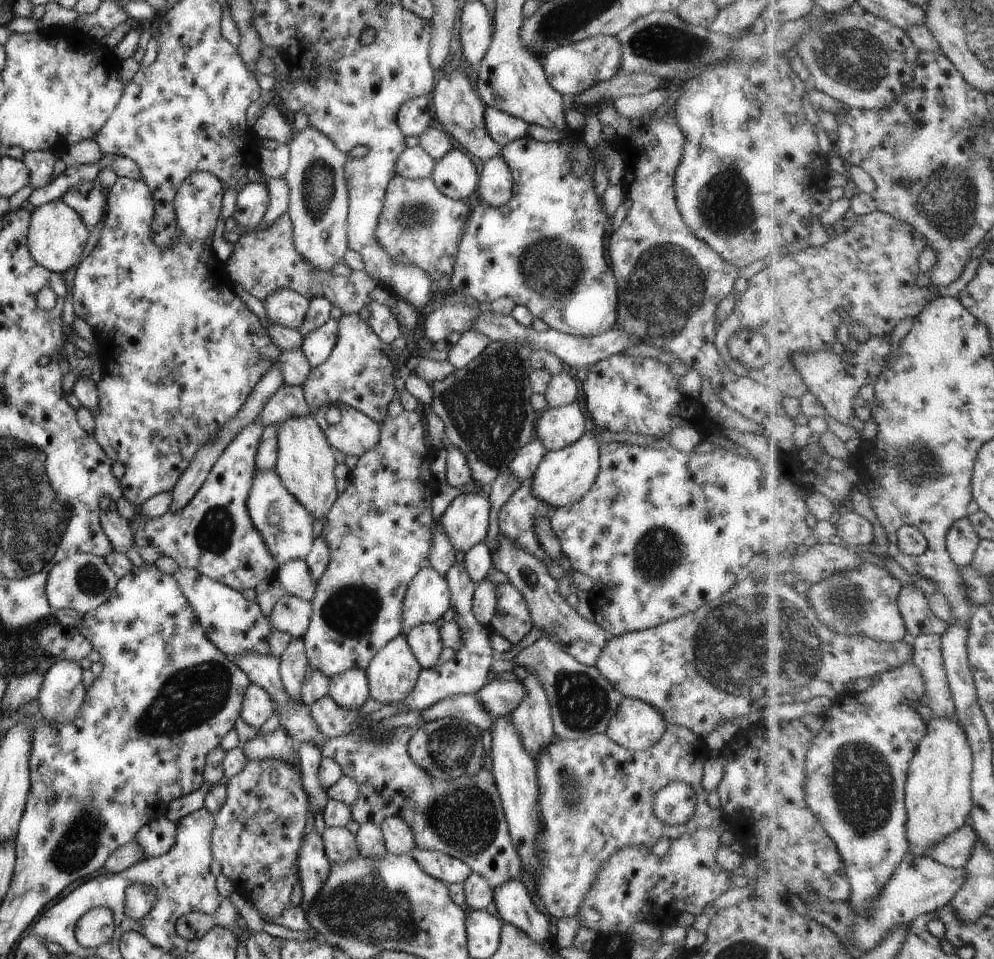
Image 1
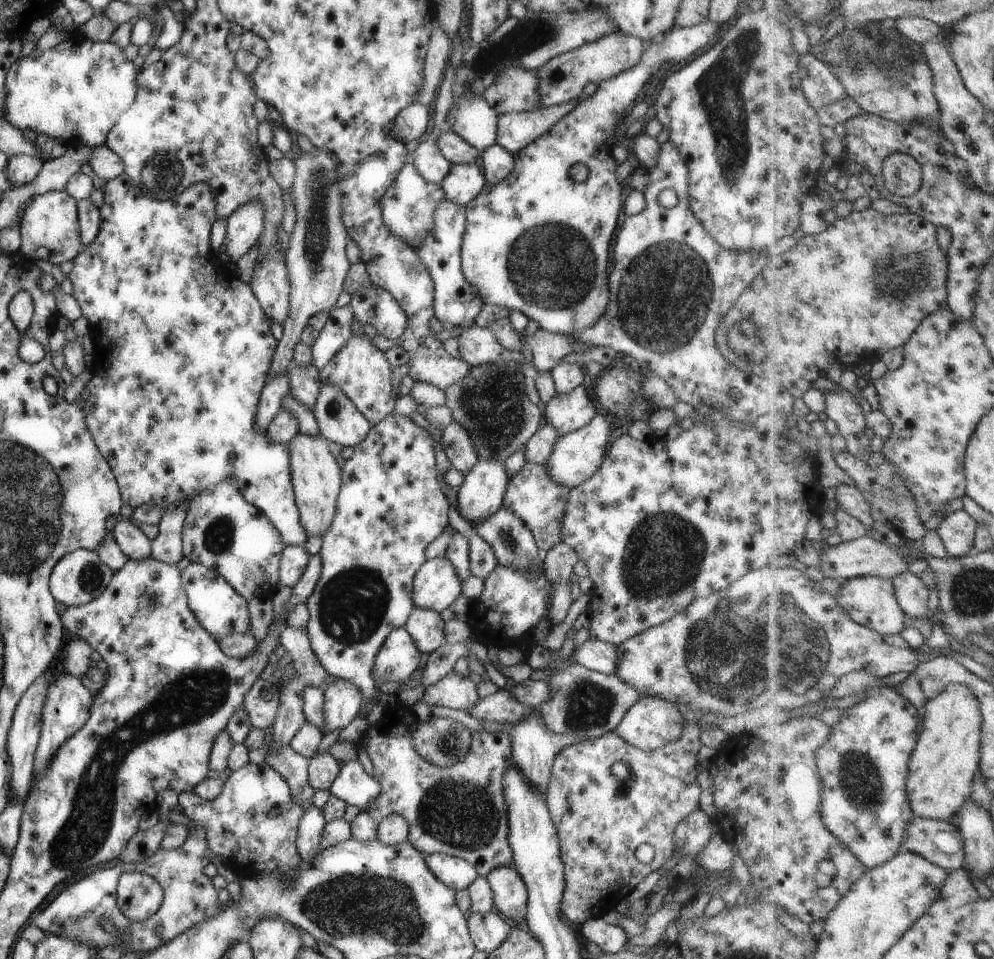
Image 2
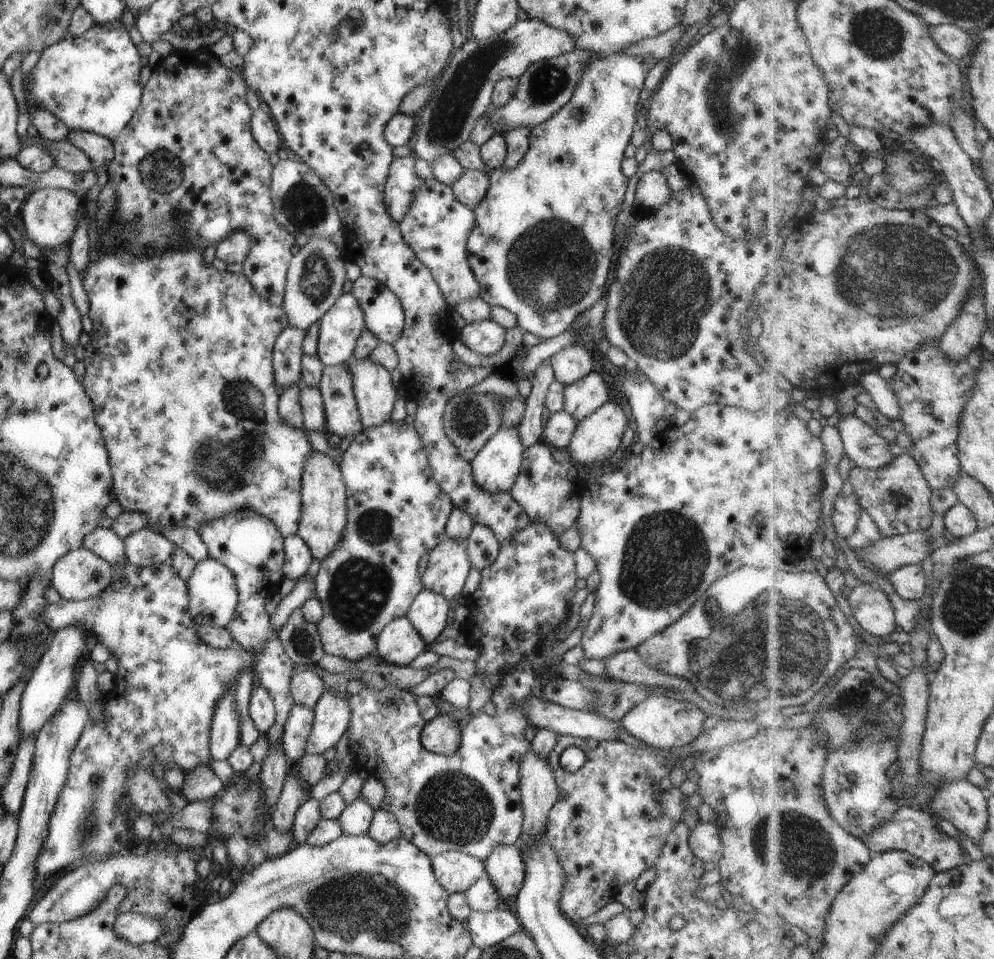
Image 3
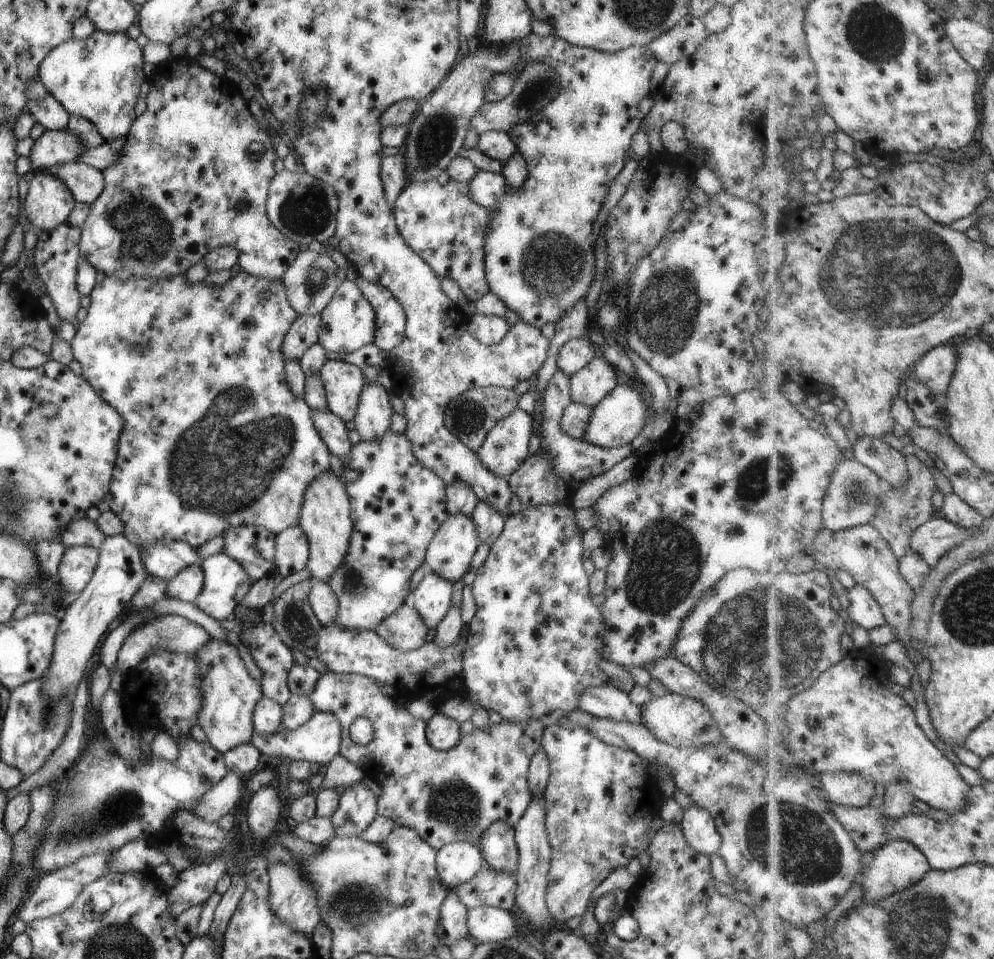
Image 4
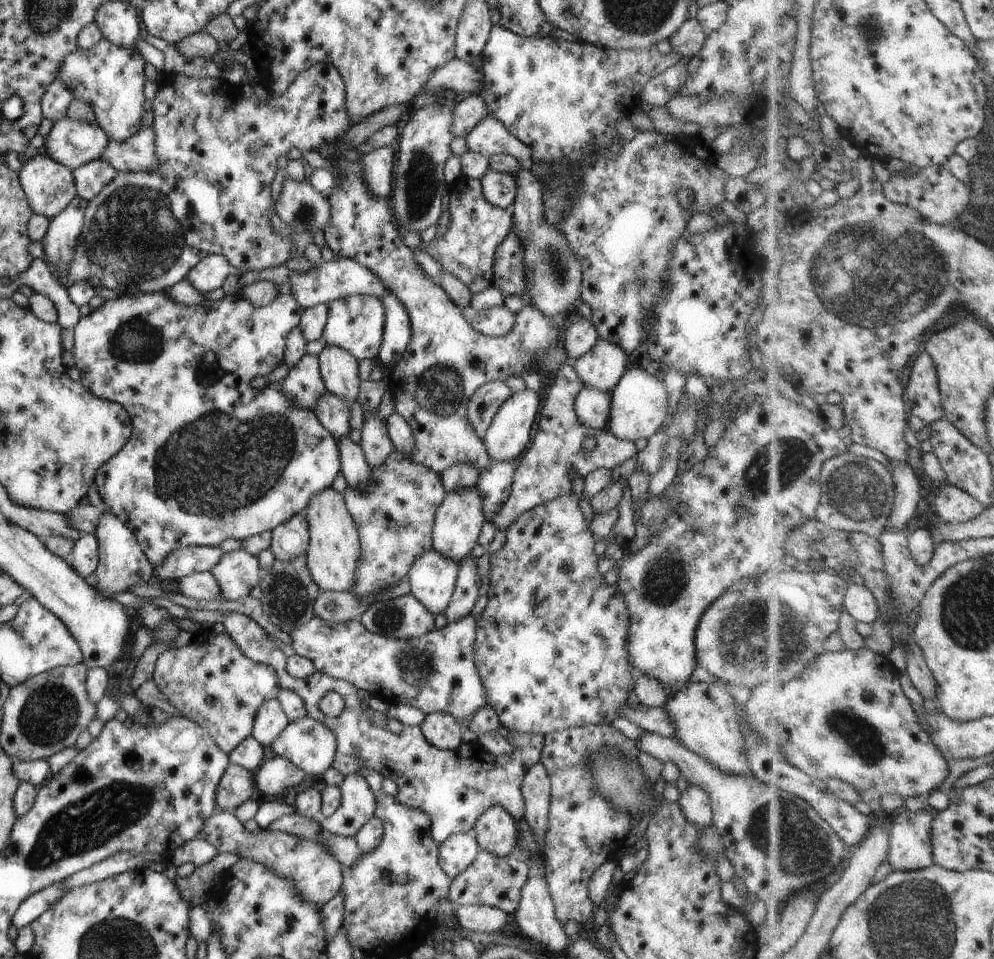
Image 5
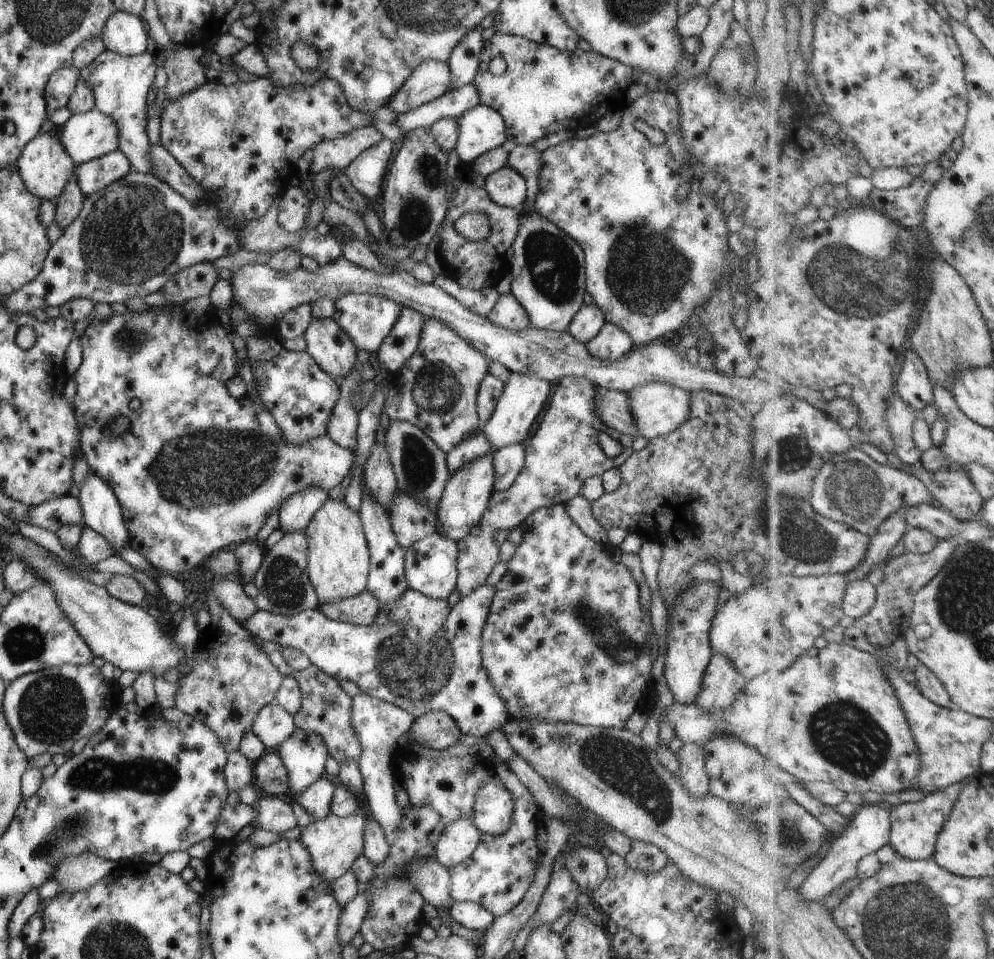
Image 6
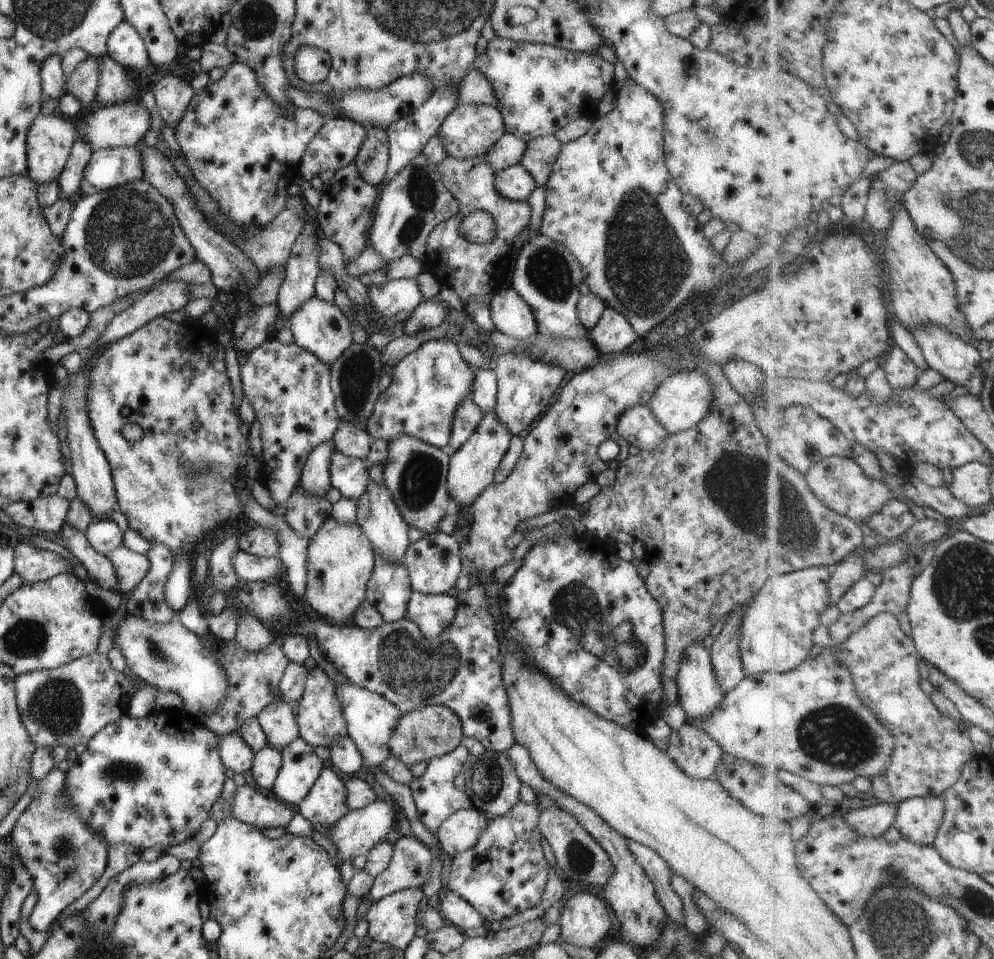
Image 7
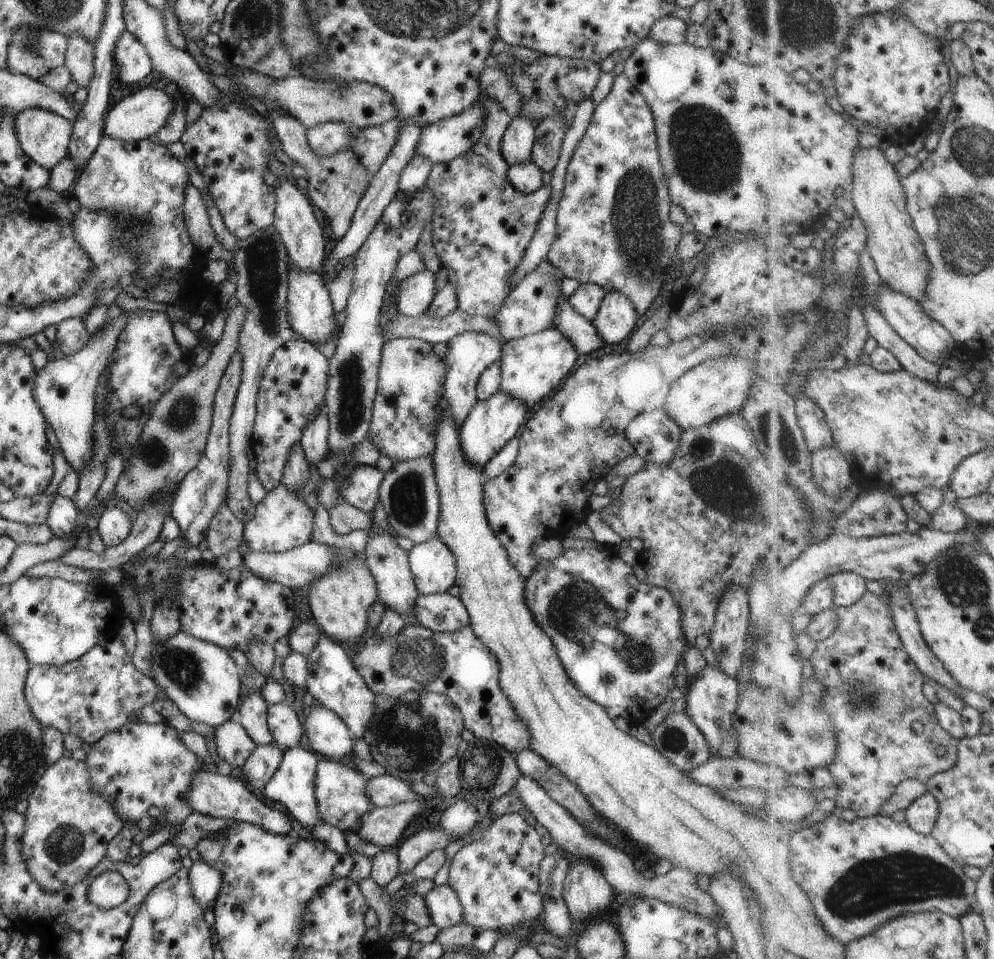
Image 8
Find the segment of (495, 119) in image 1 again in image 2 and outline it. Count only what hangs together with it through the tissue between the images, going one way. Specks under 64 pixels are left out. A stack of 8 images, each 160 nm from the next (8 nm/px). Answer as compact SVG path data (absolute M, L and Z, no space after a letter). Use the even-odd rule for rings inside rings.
M579 98L534 111L498 115L495 143L513 154L533 142L579 104Z

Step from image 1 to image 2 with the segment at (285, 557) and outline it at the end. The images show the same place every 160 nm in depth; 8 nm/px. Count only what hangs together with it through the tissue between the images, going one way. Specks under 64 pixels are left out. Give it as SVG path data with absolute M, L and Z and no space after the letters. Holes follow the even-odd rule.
M118 174L109 179L102 190L103 205L99 211L99 230L83 250L74 256L73 267L67 274L72 284L72 297L77 301L82 316L88 320L88 336L94 344L94 352L88 360L92 378L80 393L81 410L86 417L86 425L97 445L99 452L106 458L111 472L119 487L122 504L134 509L142 504L155 505L163 510L173 502L187 501L200 490L219 481L231 481L236 484L242 497L277 529L281 544L303 545L306 542L305 530L299 520L299 513L294 501L294 494L289 474L288 448L279 443L272 443L263 432L253 424L255 412L266 372L273 356L277 339L271 334L272 320L265 316L259 301L255 298L248 284L241 282L231 268L222 263L209 247L209 229L216 220L215 197L204 182L190 184L173 198L160 201L142 193L142 190L125 174Z

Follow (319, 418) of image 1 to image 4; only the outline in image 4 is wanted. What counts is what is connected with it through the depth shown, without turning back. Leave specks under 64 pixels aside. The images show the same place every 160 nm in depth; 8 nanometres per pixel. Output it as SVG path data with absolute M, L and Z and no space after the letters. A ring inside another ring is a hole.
M325 360L318 376L324 386L327 410L335 414L337 418L341 418L345 423L349 420L353 421L356 414L358 397L365 384L361 370L357 366L347 364L347 362L341 360Z

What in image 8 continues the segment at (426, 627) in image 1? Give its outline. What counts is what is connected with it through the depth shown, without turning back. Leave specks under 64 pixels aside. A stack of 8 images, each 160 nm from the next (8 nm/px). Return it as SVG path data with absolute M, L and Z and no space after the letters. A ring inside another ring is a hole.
M436 535L414 545L407 560L418 594L443 593L454 584L455 558Z

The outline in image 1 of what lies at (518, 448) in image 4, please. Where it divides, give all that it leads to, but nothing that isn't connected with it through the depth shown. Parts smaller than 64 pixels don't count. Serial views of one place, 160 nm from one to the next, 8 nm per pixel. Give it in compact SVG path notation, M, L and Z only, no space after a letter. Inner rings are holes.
M471 484L443 510L436 524L442 526L455 552L469 550L484 540L490 502L483 486Z

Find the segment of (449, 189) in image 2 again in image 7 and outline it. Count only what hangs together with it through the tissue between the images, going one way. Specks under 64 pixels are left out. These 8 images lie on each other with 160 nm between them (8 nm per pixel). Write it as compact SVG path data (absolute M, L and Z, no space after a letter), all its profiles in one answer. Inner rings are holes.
M518 162L495 173L495 192L507 200L525 201L535 187L534 178Z

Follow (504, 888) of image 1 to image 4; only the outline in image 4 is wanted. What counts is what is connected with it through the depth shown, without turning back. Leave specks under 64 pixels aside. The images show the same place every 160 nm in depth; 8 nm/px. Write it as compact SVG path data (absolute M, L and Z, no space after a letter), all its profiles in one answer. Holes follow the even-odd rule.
M491 822L475 845L489 868L499 872L516 872L518 853L515 847L512 826L507 822Z

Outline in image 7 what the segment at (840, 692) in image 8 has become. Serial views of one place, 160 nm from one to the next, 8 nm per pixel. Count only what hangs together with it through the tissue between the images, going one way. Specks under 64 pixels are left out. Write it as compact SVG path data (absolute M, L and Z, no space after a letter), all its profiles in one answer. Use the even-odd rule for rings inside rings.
M883 613L855 632L845 644L835 644L833 648L841 664L851 672L859 698L891 730L897 742L887 774L871 778L873 798L900 805L915 797L943 796L957 784L963 766L977 752L966 728L967 722L960 725L941 714L919 686L921 674L917 663L921 656L911 635L901 630L895 615Z

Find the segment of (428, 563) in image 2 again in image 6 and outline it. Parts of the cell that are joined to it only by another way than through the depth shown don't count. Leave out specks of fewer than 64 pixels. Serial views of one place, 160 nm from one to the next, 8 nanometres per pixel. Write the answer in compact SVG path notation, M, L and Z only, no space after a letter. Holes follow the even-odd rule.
M490 448L483 456L461 465L449 475L436 506L436 520L440 524L440 530L437 533L457 542L478 524L487 506L489 495L493 491L494 470L491 464L493 451L494 449Z

